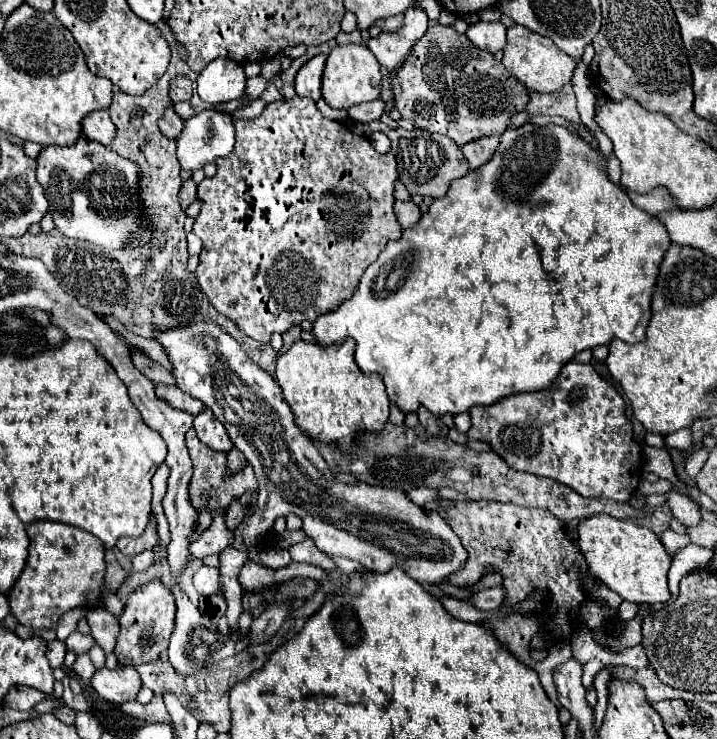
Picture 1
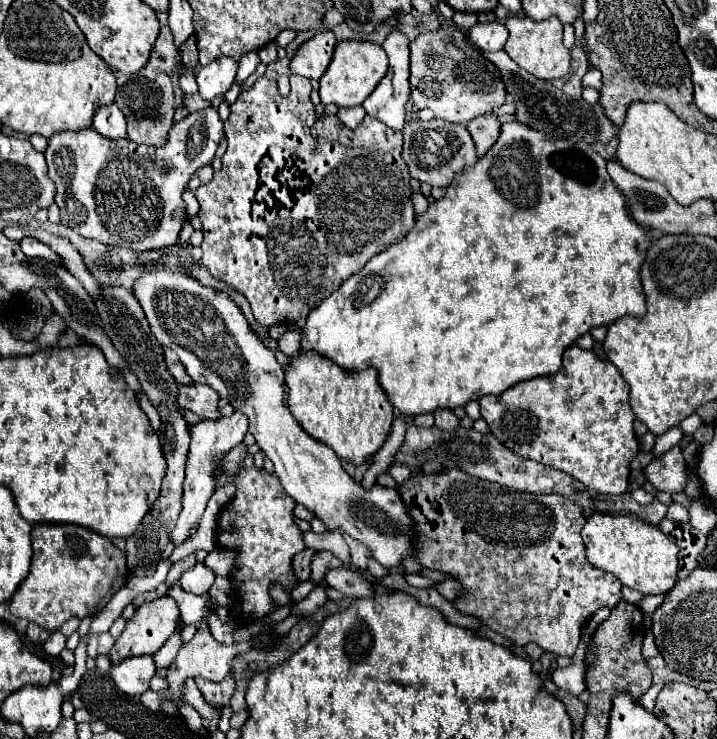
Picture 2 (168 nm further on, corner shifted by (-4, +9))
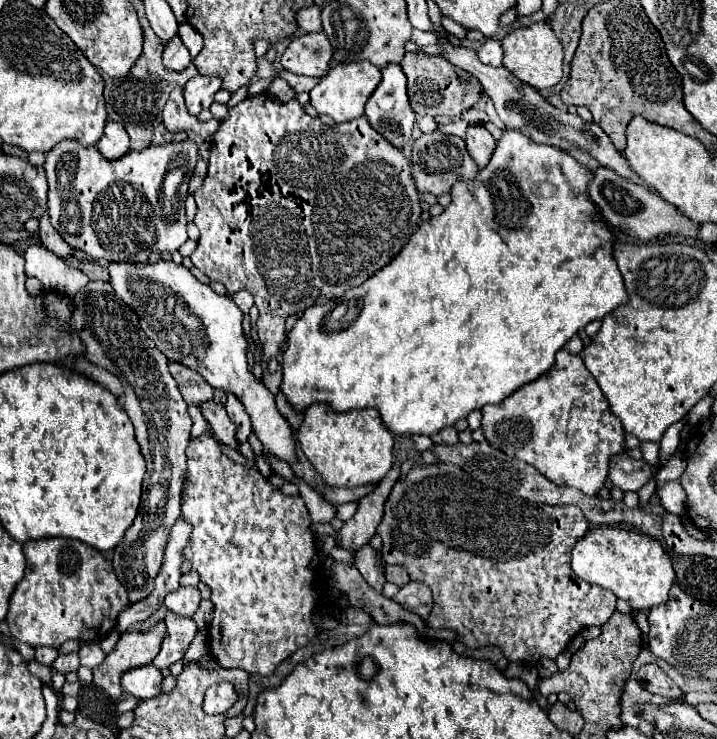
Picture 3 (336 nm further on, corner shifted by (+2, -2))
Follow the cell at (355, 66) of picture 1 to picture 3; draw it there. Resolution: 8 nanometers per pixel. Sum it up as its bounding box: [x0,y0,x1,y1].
[309,62,381,122]

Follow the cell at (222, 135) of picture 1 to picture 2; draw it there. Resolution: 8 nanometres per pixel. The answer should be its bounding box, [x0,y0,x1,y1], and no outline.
[45,107,223,253]

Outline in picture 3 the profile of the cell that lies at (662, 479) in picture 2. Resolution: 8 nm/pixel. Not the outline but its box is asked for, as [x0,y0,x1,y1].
[609,454,659,492]

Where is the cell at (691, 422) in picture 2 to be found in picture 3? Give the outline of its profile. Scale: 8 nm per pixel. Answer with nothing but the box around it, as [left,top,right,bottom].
[659,420,689,466]

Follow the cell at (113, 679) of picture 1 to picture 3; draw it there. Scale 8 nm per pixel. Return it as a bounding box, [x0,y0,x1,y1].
[121,664,161,700]

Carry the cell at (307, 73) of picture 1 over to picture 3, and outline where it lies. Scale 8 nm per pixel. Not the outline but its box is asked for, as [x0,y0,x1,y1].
[281,32,331,78]

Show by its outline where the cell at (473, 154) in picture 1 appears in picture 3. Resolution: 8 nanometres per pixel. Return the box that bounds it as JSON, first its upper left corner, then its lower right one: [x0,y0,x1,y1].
[467,124,495,168]

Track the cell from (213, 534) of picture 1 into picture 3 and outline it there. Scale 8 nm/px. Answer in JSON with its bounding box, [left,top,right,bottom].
[153,612,197,670]

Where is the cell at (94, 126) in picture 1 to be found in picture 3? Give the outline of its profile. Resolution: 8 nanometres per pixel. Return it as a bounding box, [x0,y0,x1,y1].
[95,120,129,160]

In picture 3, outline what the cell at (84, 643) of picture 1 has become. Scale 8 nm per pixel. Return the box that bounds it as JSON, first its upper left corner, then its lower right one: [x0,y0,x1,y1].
[53,652,79,674]

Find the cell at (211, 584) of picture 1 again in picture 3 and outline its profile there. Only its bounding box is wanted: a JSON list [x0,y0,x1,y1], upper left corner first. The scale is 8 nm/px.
[165,586,201,616]

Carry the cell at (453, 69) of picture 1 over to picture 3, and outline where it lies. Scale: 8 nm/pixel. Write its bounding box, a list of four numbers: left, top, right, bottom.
[401,52,483,118]

